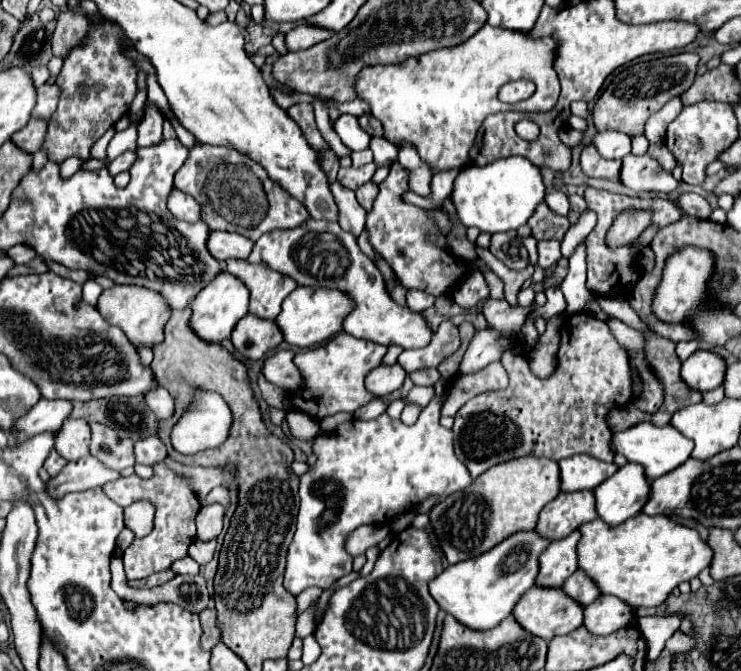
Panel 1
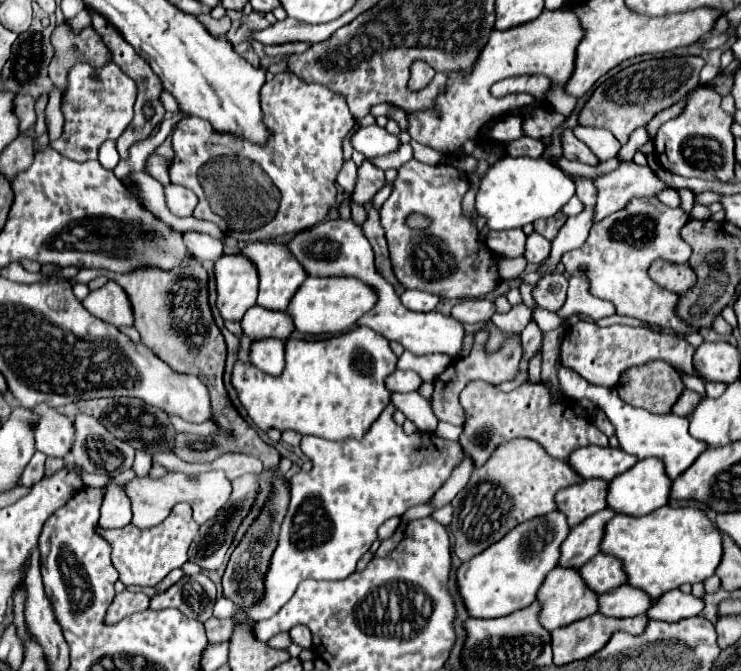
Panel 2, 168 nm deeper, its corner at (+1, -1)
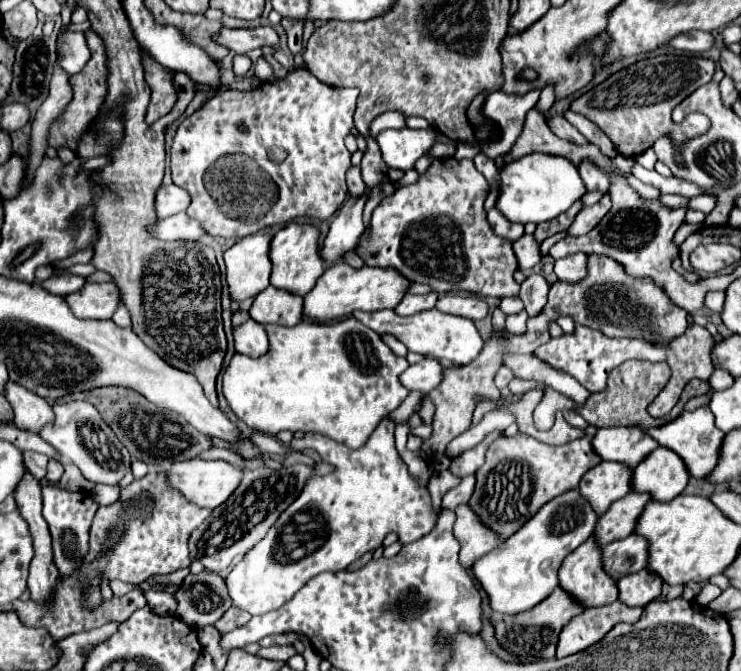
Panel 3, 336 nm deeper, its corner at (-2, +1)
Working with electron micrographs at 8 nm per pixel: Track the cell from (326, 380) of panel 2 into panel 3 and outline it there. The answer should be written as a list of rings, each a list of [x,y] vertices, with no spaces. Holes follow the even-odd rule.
[[[353,316],[333,324],[301,320],[291,328],[265,324],[265,332],[269,334],[267,354],[251,358],[235,352],[223,374],[223,396],[229,408],[239,420],[257,432],[269,436],[275,436],[281,430],[317,432],[347,444],[349,448],[361,448],[377,424],[409,394],[409,390],[399,382],[399,374],[409,366],[407,360],[395,356],[377,332],[363,326]]]

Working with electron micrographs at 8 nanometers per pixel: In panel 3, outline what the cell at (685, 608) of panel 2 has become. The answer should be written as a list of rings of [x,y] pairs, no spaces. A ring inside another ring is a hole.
[[[705,584],[703,586],[703,590],[695,596],[695,600],[697,600],[697,604],[703,604],[703,606],[707,606],[711,600],[715,600],[717,596],[721,594],[721,588],[717,588],[717,586],[713,586],[713,584]]]

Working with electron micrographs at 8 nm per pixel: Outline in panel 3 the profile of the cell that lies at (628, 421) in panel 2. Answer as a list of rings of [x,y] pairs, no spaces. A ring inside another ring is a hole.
[[[705,406],[705,408],[697,408],[695,412],[683,412],[677,420],[661,426],[661,428],[651,428],[647,430],[661,446],[675,450],[677,454],[681,454],[681,458],[685,460],[689,474],[695,478],[705,478],[713,472],[713,468],[719,462],[719,450],[721,450],[721,442],[725,438],[725,434],[721,434],[721,430],[717,430],[715,422],[713,422],[713,412]]]

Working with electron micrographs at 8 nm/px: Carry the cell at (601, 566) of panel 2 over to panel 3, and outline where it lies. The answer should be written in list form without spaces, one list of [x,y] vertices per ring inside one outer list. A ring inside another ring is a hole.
[[[629,534],[617,542],[611,542],[603,548],[603,564],[605,572],[619,580],[629,572],[639,572],[647,566],[649,550],[645,538],[641,534]]]

